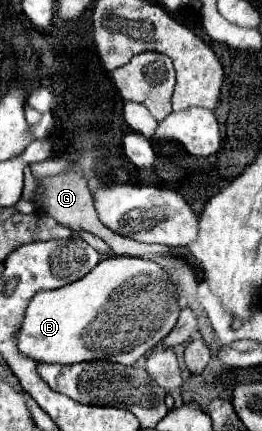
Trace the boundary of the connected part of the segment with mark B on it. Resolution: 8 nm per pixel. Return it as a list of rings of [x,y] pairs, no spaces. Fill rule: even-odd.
[[[112,256],[100,260],[94,270],[68,286],[38,292],[26,308],[26,316],[18,332],[18,348],[32,360],[46,364],[74,364],[84,360],[112,360],[120,364],[134,364],[174,328],[180,314],[176,300],[178,298],[174,284],[156,262],[144,258]]]

